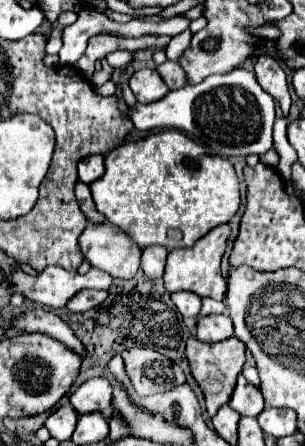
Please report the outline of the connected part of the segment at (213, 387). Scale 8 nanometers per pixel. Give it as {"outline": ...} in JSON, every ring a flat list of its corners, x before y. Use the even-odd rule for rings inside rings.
{"outline":[[189,337,187,359,189,359,189,367,191,367,193,377,197,379,199,387,203,389,207,413,209,413,209,417,213,417,217,413,219,405,225,405,231,397,231,389,235,387,237,375,245,363,245,345,237,337,231,337,227,341,219,341,219,343,201,343,199,339]]}

